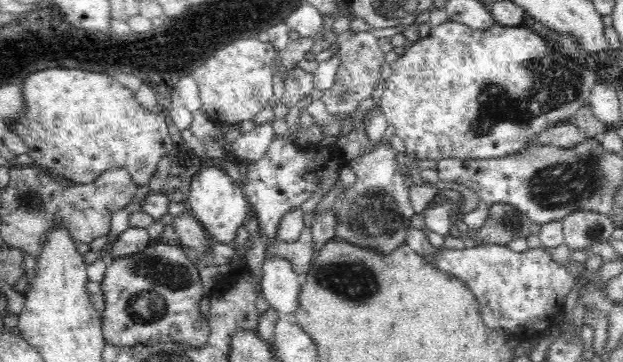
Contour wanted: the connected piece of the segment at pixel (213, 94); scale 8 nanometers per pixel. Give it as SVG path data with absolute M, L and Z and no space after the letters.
M240 38L218 49L206 58L200 67L190 74L200 90L201 110L222 127L231 127L242 121L253 120L272 97L274 70L272 61L276 51L270 40L262 42L255 38Z

